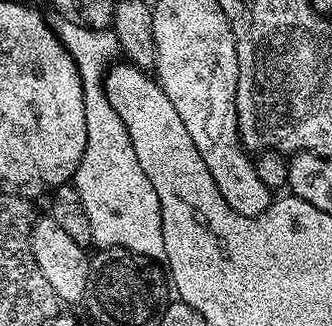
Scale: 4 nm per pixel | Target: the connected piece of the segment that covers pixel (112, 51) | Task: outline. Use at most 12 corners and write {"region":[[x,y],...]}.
{"region":[[110,29],[64,43],[82,74],[86,148],[72,186],[90,238],[162,261],[156,189],[104,76]]}

